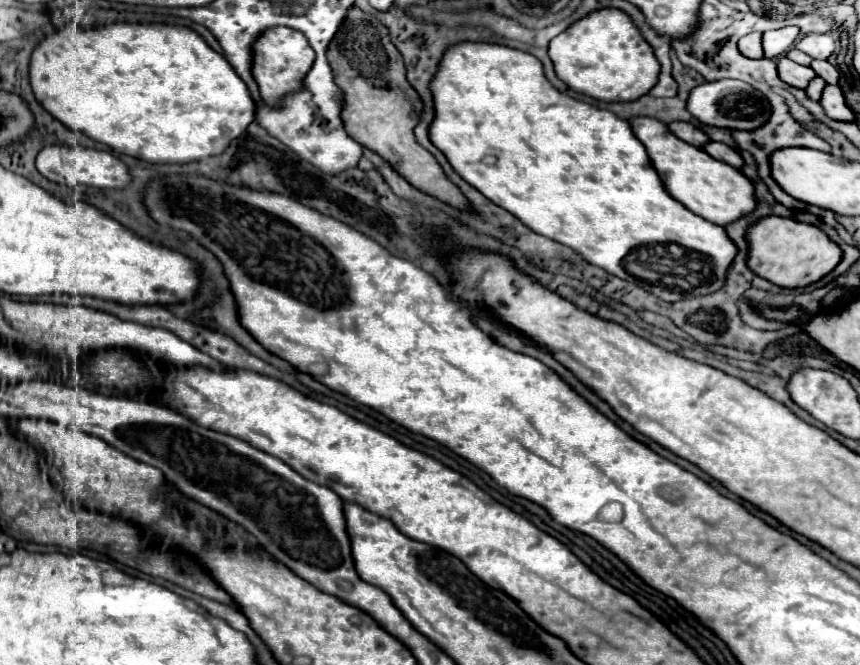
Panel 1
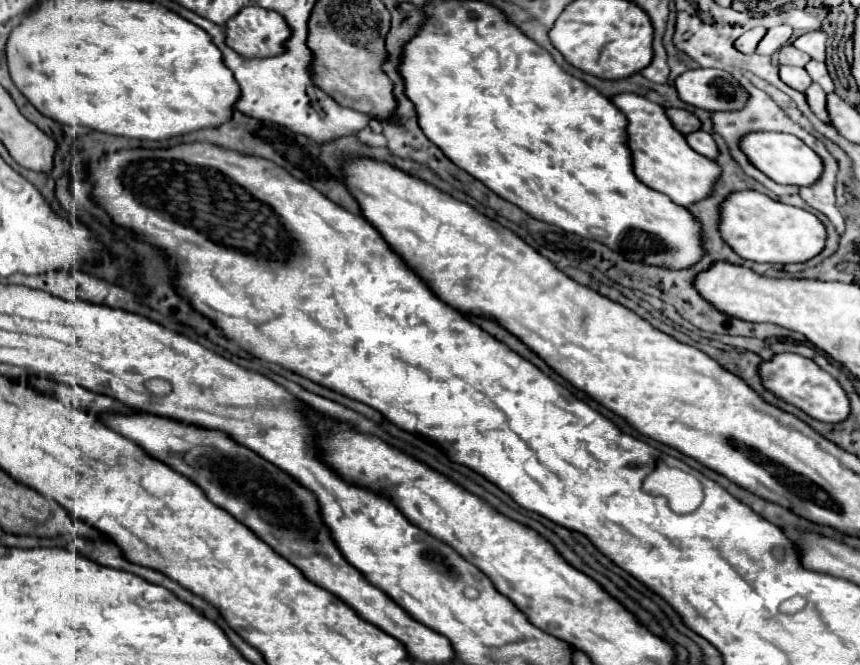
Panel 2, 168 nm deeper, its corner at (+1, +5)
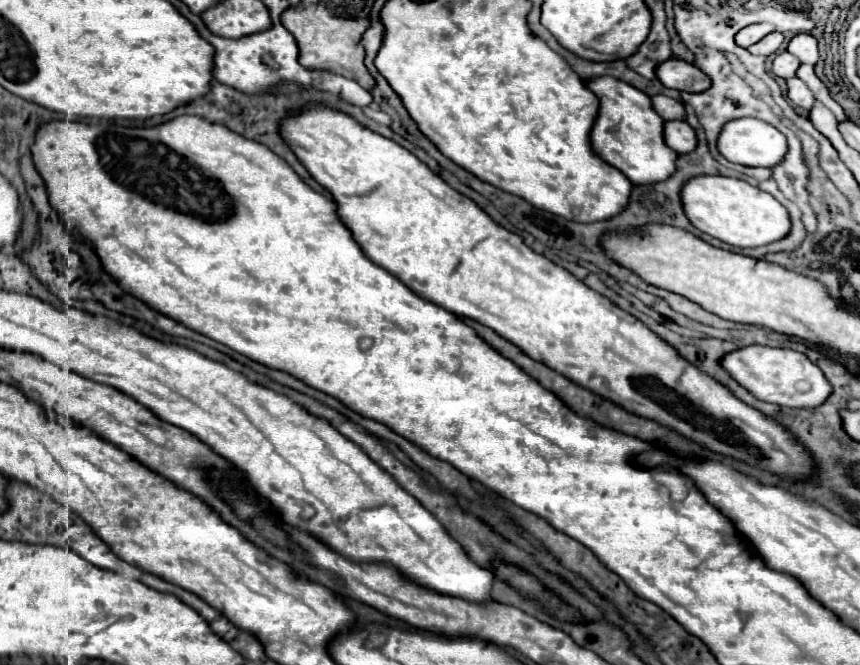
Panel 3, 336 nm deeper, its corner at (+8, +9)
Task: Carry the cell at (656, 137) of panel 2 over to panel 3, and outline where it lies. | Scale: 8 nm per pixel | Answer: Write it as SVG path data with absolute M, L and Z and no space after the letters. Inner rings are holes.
M612 76L594 78L588 82L588 86L600 100L600 112L590 134L592 148L598 152L598 156L622 170L634 184L654 186L666 182L676 172L678 152L666 146L664 120L660 120L652 108L652 100L638 88Z

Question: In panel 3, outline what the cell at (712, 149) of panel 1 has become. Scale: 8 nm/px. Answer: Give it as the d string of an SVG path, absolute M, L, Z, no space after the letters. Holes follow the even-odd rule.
M672 120L664 124L664 140L678 154L688 154L696 150L696 132L682 120Z

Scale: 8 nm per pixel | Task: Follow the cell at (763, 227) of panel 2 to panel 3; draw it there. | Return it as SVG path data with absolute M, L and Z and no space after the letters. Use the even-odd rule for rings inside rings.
M702 176L698 180L690 180L684 186L684 210L700 232L706 232L736 248L772 244L786 238L792 228L790 214L774 196L738 178Z

